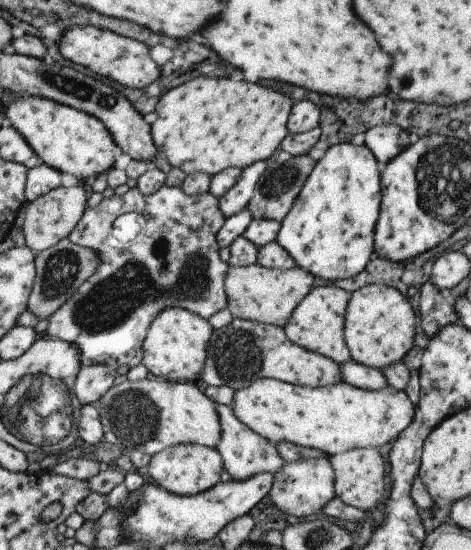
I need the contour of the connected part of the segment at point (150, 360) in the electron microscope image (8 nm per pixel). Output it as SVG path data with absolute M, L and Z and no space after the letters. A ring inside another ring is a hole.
M166 308L158 312L150 322L149 331L144 339L144 359L141 363L147 371L162 378L167 382L195 382L204 365L206 346L209 344L210 334L213 327L203 317L198 317L195 313L184 308Z

